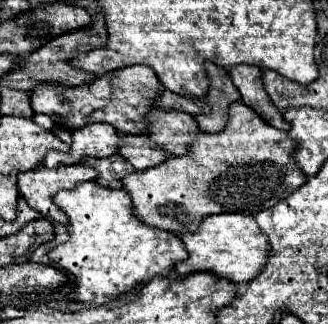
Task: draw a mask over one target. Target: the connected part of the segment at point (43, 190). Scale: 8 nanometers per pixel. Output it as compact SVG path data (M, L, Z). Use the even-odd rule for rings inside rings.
M87 165L57 167L57 169L41 167L39 171L21 173L19 179L17 179L17 185L19 185L19 193L25 197L29 207L39 211L49 221L57 221L57 223L67 225L69 217L59 207L57 207L57 213L55 213L53 197L61 189L73 189L79 183L95 181L97 177L99 177L97 171L87 167Z

